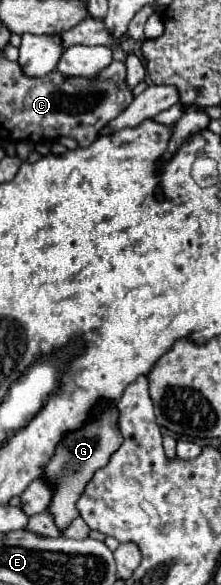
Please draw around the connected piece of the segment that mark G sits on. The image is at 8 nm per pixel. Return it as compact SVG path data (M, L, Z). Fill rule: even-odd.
M99 399L97 405L91 409L85 425L79 427L77 431L69 431L63 435L63 439L55 447L53 457L41 471L41 479L45 479L53 489L53 497L47 507L47 513L53 515L53 521L61 533L71 525L73 519L79 517L77 501L81 499L81 495L83 495L87 483L93 479L95 471L105 467L109 463L111 455L123 443L123 435L119 431L117 419L119 419L117 405L113 405L107 399Z

